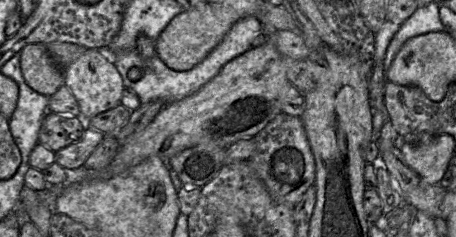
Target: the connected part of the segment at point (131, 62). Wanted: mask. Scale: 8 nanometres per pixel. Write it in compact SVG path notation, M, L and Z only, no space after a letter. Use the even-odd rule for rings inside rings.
M246 16L240 19L231 27L231 29L222 39L222 41L200 63L198 63L192 69L187 71L176 71L169 68L163 63L160 57L156 54L149 59L145 59L141 57L140 53L136 48L113 53L113 63L115 64L118 72L122 77L124 86L131 88L138 95L141 104L153 100L163 100L166 102L173 102L188 97L194 94L195 92L197 92L201 87L203 87L213 77L215 77L229 61L233 60L237 56L251 49L253 40L263 32L264 32L263 25L255 16ZM133 67L137 67L143 71L142 78L137 81L131 80L128 76L129 70Z

